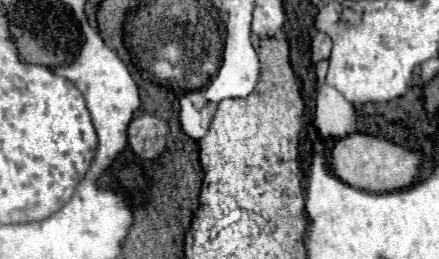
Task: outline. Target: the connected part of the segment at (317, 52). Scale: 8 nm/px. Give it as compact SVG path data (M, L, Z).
M316 32L316 36L312 38L312 62L320 62L326 60L330 56L330 48L332 48L332 40L324 34L324 32Z

